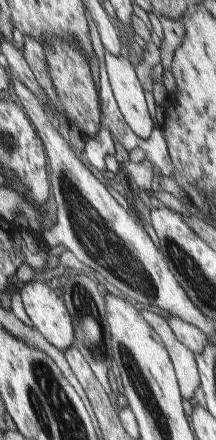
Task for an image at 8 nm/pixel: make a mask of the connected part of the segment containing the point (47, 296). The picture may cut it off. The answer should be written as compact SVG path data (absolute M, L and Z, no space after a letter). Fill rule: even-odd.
M30 280L18 288L24 311L33 328L56 350L75 345L73 325L65 302L62 302L44 282Z

